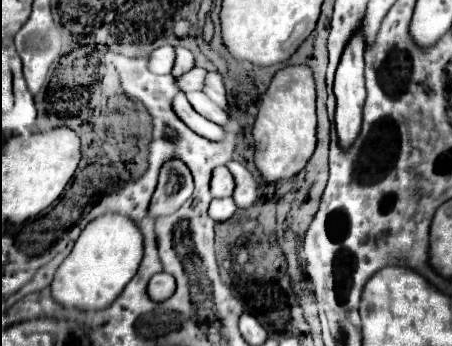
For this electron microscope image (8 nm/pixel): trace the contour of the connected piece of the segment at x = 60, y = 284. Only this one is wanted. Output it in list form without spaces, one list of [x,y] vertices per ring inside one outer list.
[[[104,214],[94,218],[76,240],[68,258],[60,264],[54,282],[52,296],[72,308],[82,310],[102,310],[114,302],[114,298],[124,290],[124,286],[136,274],[144,254],[142,230],[122,214]]]

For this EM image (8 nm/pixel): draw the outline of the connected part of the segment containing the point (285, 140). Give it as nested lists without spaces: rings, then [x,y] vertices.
[[[286,66],[274,74],[262,96],[252,134],[256,142],[256,166],[266,182],[290,178],[306,166],[316,148],[316,84],[310,66]]]

